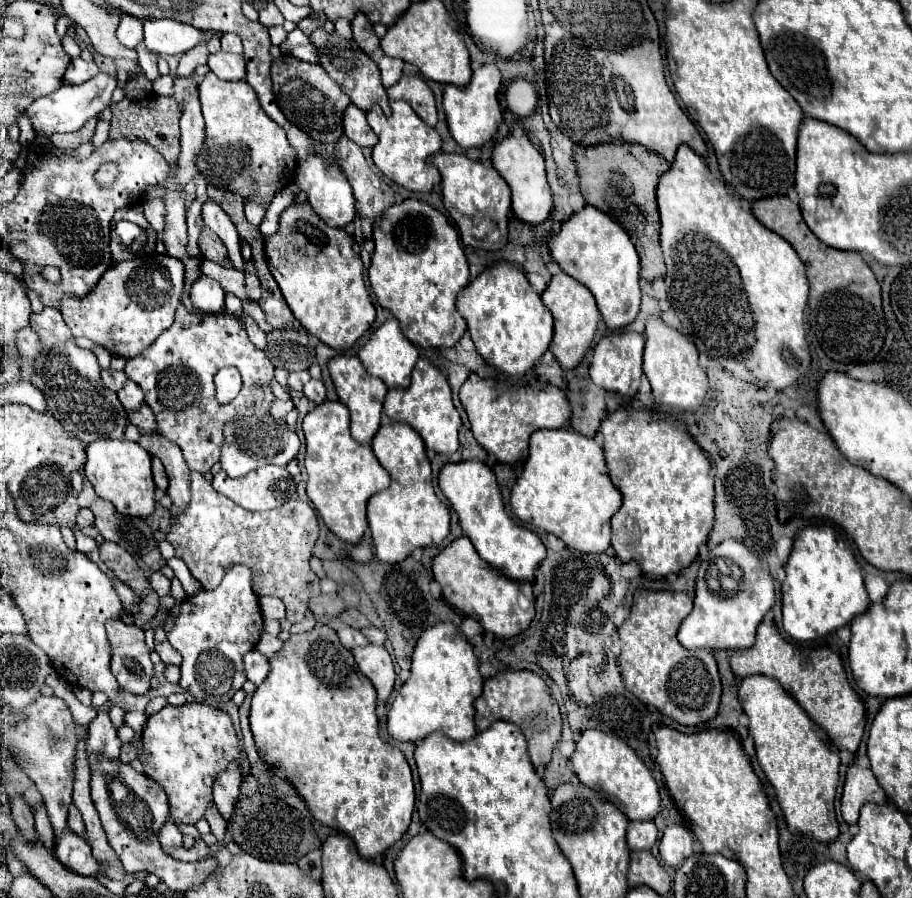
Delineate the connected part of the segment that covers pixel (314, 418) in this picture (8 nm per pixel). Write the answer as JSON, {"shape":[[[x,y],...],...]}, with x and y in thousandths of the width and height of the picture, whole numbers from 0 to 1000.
{"shape":[[[357,445],[336,461],[331,470],[336,486],[336,526],[338,555],[353,575],[355,584],[379,604],[395,604],[399,597],[401,559],[428,539],[428,528],[417,519],[406,494],[395,494],[384,486],[384,461],[375,448]]]}

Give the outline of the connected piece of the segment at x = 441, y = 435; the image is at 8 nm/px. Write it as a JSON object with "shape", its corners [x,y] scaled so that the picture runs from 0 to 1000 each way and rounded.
{"shape":[[[461,399],[452,414],[452,425],[447,432],[430,432],[421,445],[421,459],[432,470],[450,472],[465,490],[469,503],[478,506],[498,506],[502,501],[502,477],[504,477],[504,461],[498,454],[493,430],[489,419],[467,399]]]}

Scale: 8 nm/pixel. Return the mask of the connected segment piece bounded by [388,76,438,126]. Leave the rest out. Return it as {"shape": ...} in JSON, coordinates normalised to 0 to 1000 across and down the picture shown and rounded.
{"shape":[[[441,85],[432,96],[425,98],[425,107],[430,111],[445,111],[454,120],[454,125],[469,138],[478,140],[480,136],[480,125],[478,125],[478,114],[476,105],[465,91],[463,85]]]}

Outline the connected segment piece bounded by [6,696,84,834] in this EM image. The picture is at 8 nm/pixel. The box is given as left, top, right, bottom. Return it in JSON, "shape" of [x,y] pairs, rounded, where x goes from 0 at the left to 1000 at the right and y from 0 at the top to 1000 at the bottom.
{"shape":[[[44,775],[37,784],[22,791],[29,797],[29,802],[20,804],[7,815],[7,824],[13,833],[13,840],[18,842],[20,853],[31,862],[33,869],[37,869],[39,878],[48,889],[53,913],[57,915],[61,929],[66,929],[66,924],[72,922],[75,898],[79,895],[81,833],[86,824],[92,820],[92,813],[79,804],[72,784],[68,784],[70,782],[61,775]]]}

